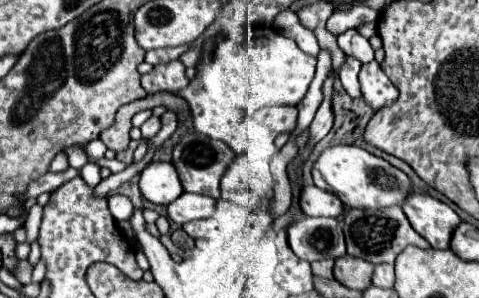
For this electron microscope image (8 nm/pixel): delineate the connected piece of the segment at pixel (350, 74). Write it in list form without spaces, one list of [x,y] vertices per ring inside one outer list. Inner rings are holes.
[[[346,57],[346,63],[340,71],[340,81],[350,97],[360,97],[360,83],[358,83],[358,71],[360,63],[354,57]]]

